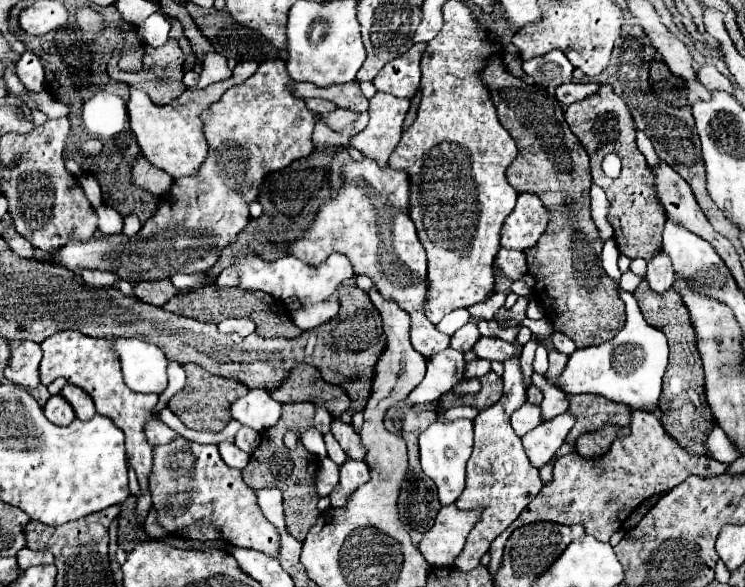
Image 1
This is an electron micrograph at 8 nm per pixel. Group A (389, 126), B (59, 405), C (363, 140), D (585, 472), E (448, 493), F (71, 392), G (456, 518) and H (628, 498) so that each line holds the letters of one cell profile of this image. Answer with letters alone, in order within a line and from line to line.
A C
B
D H
E
F
G

